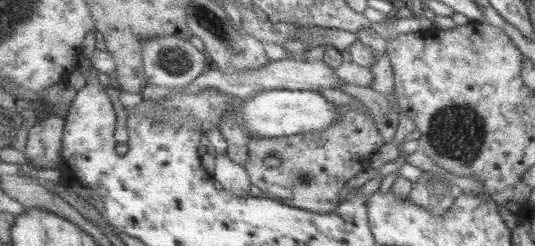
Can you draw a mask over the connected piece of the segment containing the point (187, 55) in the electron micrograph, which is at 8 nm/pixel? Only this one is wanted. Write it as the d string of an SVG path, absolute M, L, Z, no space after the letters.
M178 35L148 39L147 42L143 42L143 55L149 83L165 89L187 87L207 71L210 62L206 51L199 51L191 41L181 39Z

